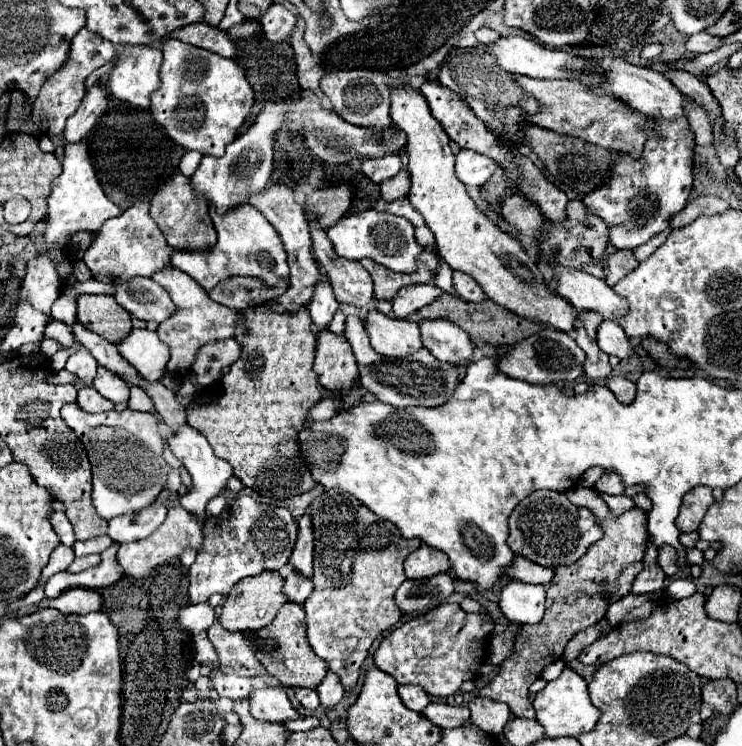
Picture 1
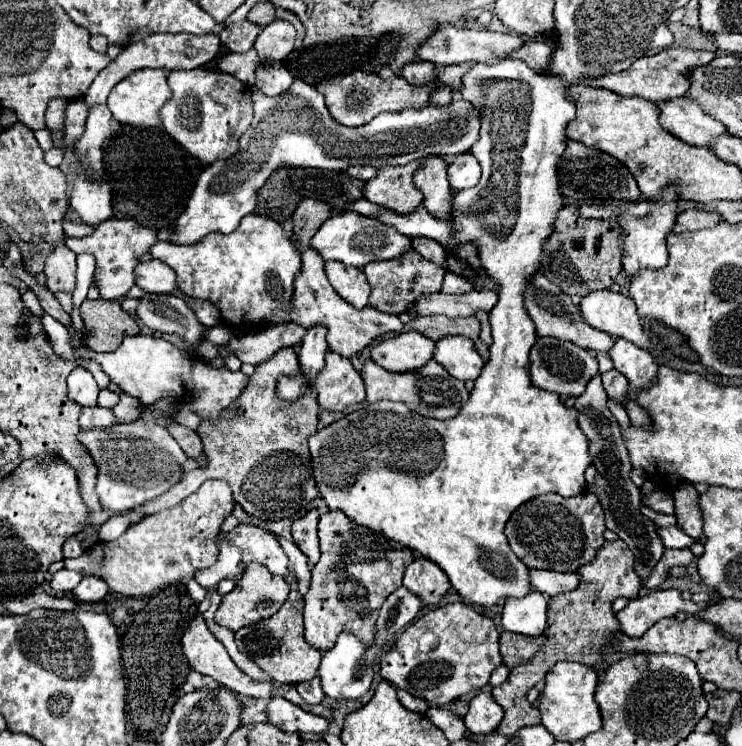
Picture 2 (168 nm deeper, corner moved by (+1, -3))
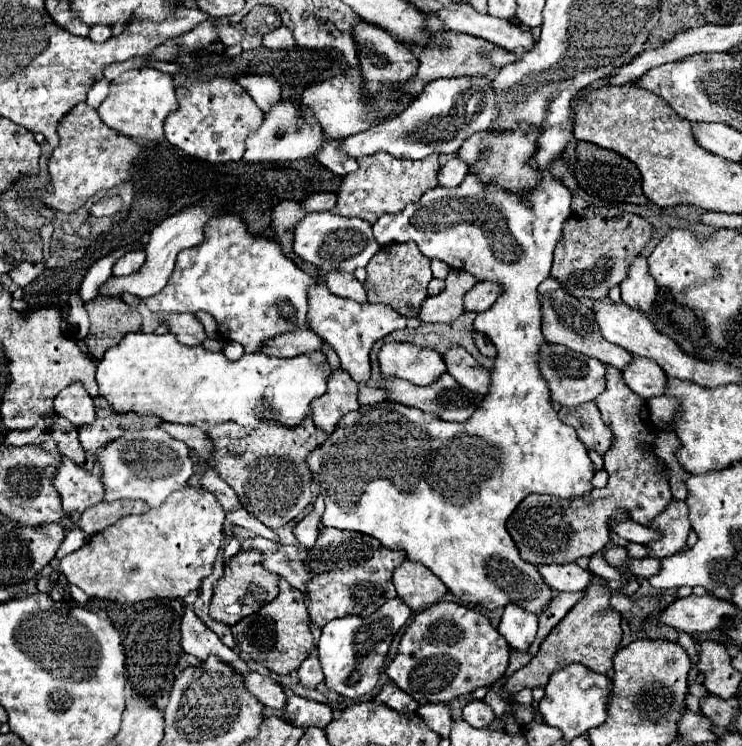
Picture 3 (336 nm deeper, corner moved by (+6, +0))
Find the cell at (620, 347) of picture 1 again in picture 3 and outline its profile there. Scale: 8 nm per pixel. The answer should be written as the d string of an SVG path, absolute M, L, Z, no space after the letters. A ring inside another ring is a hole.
M633 355L633 361L623 371L623 377L629 389L633 389L643 399L659 397L667 391L667 375L659 365L655 365L655 361L649 361L645 357Z

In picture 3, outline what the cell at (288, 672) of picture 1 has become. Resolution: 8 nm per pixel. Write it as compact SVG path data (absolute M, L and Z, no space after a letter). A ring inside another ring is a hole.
M279 579L279 595L263 605L257 613L241 619L231 627L233 637L241 651L249 653L257 663L263 663L269 671L277 675L289 675L299 669L301 661L315 647L309 629L309 613L305 605L305 595L291 587L285 579Z

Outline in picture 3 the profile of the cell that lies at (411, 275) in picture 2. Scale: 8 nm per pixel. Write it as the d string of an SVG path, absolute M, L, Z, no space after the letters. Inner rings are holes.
M413 241L391 243L381 247L381 251L367 265L367 297L371 303L381 303L393 307L397 313L405 317L417 317L423 299L427 297L427 285L433 279L431 275L431 259L419 253L419 247Z

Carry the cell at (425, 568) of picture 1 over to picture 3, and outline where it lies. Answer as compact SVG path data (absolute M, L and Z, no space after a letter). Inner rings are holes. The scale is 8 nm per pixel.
M403 561L393 573L393 585L397 589L397 597L411 609L421 611L437 601L447 593L447 587L439 577L435 577L427 567L421 563Z

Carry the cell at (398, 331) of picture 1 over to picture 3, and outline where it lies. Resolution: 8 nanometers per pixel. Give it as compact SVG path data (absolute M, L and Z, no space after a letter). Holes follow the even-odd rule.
M385 343L379 351L379 365L385 379L399 377L413 385L431 385L447 371L435 349L409 343Z

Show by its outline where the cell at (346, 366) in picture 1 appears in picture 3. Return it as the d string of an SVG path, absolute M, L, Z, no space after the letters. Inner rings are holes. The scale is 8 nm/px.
M339 369L333 371L327 383L327 393L311 403L313 409L313 421L315 427L323 433L331 435L335 431L335 425L343 415L349 411L357 411L357 383L351 381L349 373Z

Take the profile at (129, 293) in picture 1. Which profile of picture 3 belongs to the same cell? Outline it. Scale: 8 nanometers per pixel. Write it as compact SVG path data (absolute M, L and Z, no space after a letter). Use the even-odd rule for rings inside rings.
M181 313L181 315L171 315L169 319L161 319L163 323L169 325L169 331L183 343L183 345L201 345L207 335L201 325L201 321L191 315L191 313Z

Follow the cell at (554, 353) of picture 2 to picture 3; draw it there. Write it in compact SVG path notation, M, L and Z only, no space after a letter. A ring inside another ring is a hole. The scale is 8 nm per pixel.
M543 345L541 349L541 371L551 389L551 399L563 407L577 407L589 401L595 401L597 395L605 389L605 365L581 353L575 353L563 345Z

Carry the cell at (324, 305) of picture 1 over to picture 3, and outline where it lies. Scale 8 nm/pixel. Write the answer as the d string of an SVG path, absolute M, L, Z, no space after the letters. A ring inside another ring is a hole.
M129 333L119 345L111 347L97 365L99 395L107 399L113 413L137 413L159 417L169 423L195 425L201 431L227 421L235 421L245 429L255 427L255 419L275 421L279 425L295 427L311 413L311 401L327 391L331 367L323 353L307 353L293 359L267 359L263 353L245 353L237 361L229 361L223 353L211 353L205 347L185 347L173 333Z

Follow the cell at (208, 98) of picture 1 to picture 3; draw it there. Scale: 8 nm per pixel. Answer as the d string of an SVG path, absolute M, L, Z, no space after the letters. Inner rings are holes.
M189 79L183 87L177 89L177 99L179 109L165 121L165 139L171 145L179 147L185 155L209 163L241 161L245 153L245 141L259 129L263 111L235 79Z

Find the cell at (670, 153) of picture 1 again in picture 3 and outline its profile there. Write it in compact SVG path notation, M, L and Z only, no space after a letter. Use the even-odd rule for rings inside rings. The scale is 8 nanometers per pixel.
M637 257L629 269L627 279L621 283L621 299L631 309L637 309L651 317L655 313L655 299L657 299L657 283L649 275L647 259Z

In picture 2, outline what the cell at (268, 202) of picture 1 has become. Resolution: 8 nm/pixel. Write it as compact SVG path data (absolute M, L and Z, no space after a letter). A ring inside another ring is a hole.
M292 236L294 246L300 252L302 258L302 268L294 280L294 296L292 296L292 308L288 308L288 316L284 316L284 312L276 312L276 316L268 316L268 320L262 326L272 326L272 324L284 324L286 320L292 320L294 324L300 324L304 328L316 326L316 324L324 324L328 328L328 346L334 352L340 352L346 358L352 358L354 354L358 354L364 346L368 346L374 338L386 334L386 332L400 332L402 330L402 322L398 320L398 316L392 314L384 314L372 306L366 306L362 310L354 308L352 304L346 304L330 286L326 272L324 272L324 260L320 260L320 254L314 248L300 248L298 240Z

